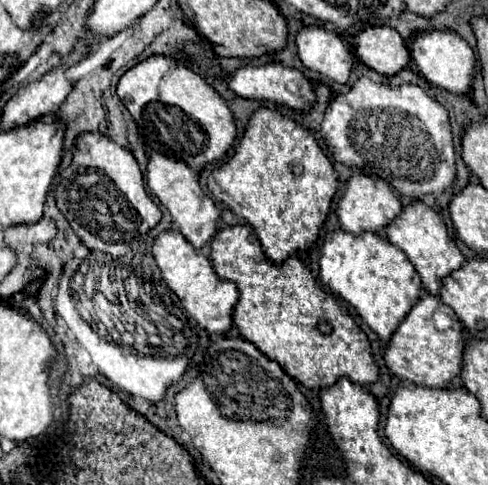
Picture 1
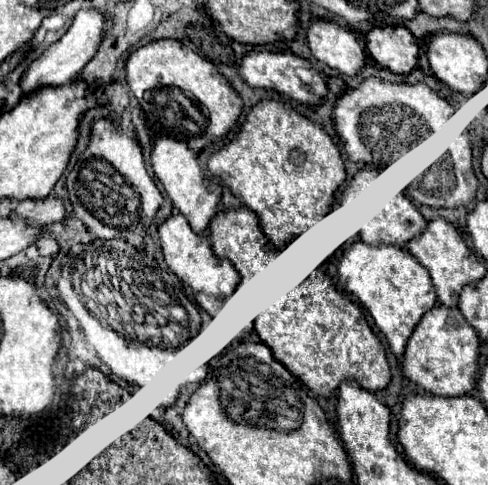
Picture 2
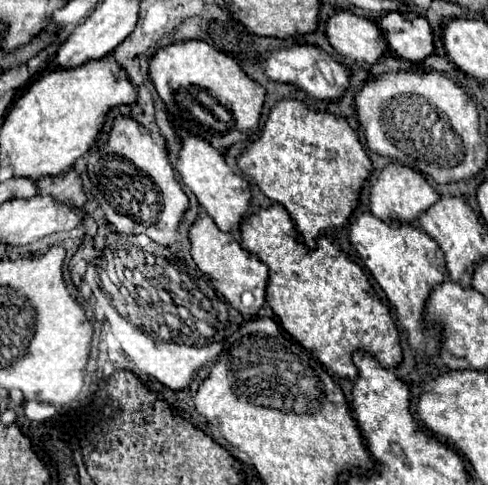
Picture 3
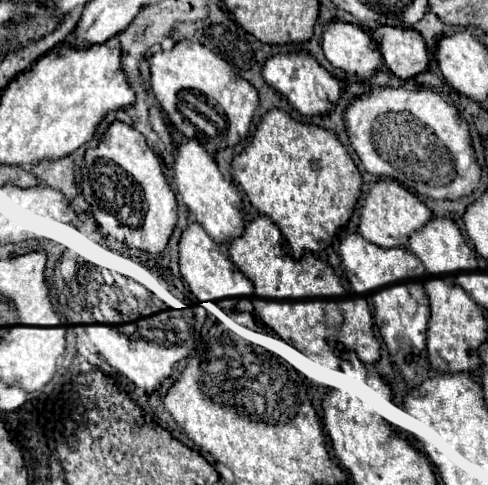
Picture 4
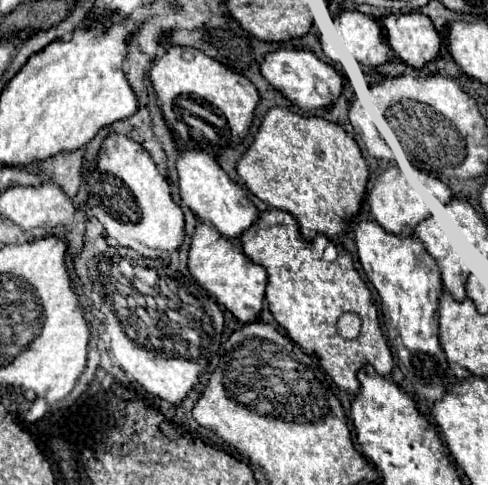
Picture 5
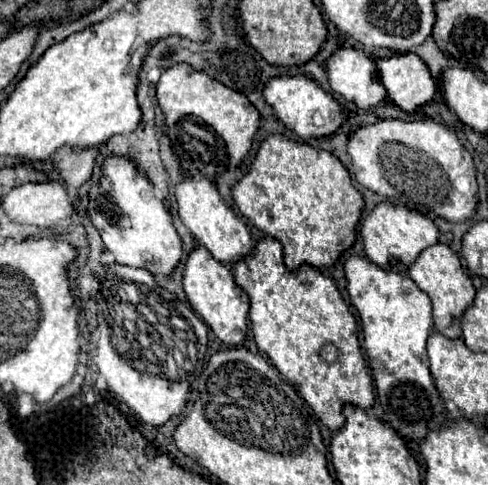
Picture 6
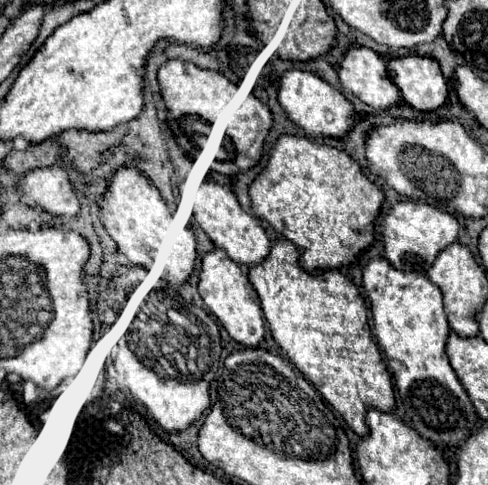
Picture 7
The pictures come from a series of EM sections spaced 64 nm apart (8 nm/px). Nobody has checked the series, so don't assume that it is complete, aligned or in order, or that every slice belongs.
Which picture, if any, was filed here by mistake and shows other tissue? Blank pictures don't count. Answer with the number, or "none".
none

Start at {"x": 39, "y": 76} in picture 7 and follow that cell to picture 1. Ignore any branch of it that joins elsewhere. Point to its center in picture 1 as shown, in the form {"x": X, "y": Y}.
{"x": 1, "y": 185}

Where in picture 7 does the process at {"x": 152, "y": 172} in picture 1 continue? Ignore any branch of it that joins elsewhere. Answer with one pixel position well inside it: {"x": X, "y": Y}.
{"x": 224, "y": 218}

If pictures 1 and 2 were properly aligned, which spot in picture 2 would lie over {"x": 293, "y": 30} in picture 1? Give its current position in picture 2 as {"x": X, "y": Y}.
{"x": 299, "y": 17}

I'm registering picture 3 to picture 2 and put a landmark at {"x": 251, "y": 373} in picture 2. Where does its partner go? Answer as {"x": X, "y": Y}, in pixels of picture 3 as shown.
{"x": 261, "y": 347}

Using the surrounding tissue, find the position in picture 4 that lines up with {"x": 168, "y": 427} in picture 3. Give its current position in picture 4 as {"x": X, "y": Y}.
{"x": 136, "y": 422}

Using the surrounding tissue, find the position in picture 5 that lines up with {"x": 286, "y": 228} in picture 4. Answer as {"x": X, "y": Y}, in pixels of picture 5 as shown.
{"x": 294, "y": 214}

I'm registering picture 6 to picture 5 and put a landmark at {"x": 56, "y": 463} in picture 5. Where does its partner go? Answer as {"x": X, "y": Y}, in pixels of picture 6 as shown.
{"x": 33, "y": 471}

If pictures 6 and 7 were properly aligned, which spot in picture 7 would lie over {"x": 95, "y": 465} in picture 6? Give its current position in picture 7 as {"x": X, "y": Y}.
{"x": 116, "y": 469}

